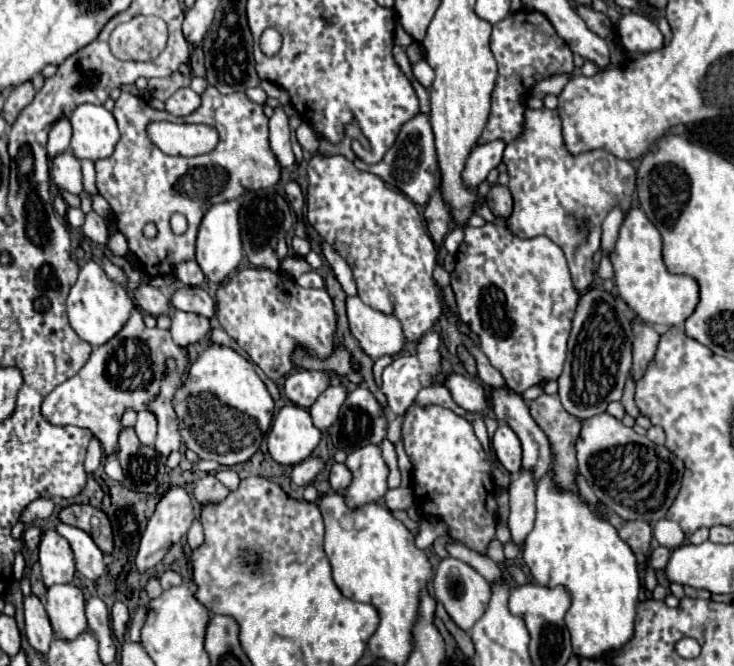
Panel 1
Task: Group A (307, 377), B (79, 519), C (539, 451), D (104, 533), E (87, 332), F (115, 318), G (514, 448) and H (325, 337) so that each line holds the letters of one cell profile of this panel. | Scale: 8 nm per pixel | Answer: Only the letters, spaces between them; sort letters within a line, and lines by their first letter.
A
B D
C
E F
G
H

